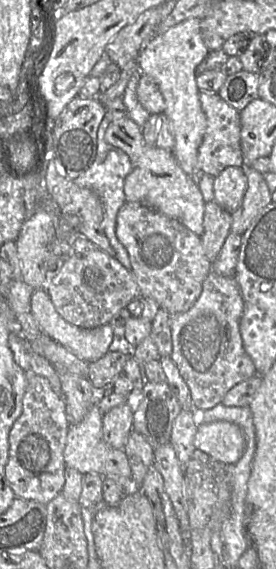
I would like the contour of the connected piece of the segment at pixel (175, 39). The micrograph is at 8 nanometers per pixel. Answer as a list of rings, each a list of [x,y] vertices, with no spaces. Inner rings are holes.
[[[201,19],[185,20],[163,34],[155,35],[147,42],[137,58],[137,66],[143,75],[152,77],[159,86],[165,100],[166,115],[174,135],[174,156],[182,170],[197,181],[202,173],[198,167],[198,149],[207,126],[206,115],[199,99],[197,66],[209,53],[200,31]]]

